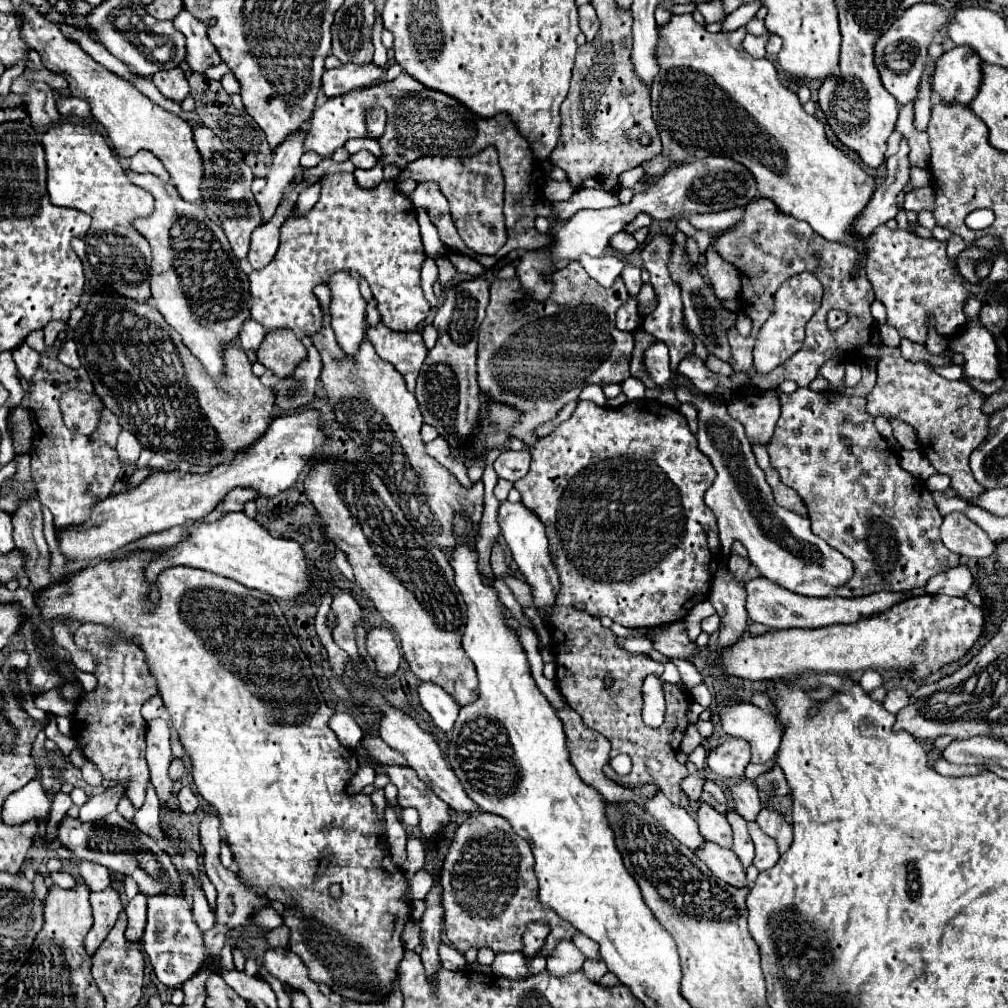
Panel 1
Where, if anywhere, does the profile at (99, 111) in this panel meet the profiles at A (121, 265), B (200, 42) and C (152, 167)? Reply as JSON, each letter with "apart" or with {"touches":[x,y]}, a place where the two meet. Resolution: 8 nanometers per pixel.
{"A":{"touches":[109,143]},"B":"apart","C":{"touches":[156,158]}}

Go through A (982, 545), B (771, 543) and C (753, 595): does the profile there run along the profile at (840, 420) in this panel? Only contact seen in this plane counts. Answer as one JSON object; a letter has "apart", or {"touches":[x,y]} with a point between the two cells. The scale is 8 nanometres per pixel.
{"A":{"touches":[943,542]},"B":{"touches":[835,549]},"C":{"touches":[868,594]}}

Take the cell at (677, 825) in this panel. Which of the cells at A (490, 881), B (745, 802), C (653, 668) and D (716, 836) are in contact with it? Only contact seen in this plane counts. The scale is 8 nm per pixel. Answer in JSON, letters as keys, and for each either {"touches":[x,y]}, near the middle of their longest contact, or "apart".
{"A":"apart","B":"apart","C":{"touches":[669,798]},"D":{"touches":[698,829]}}

